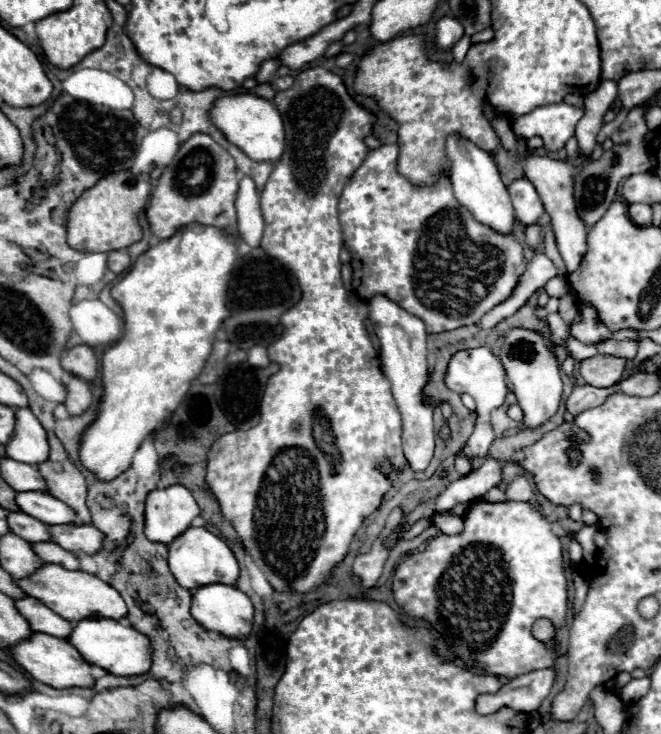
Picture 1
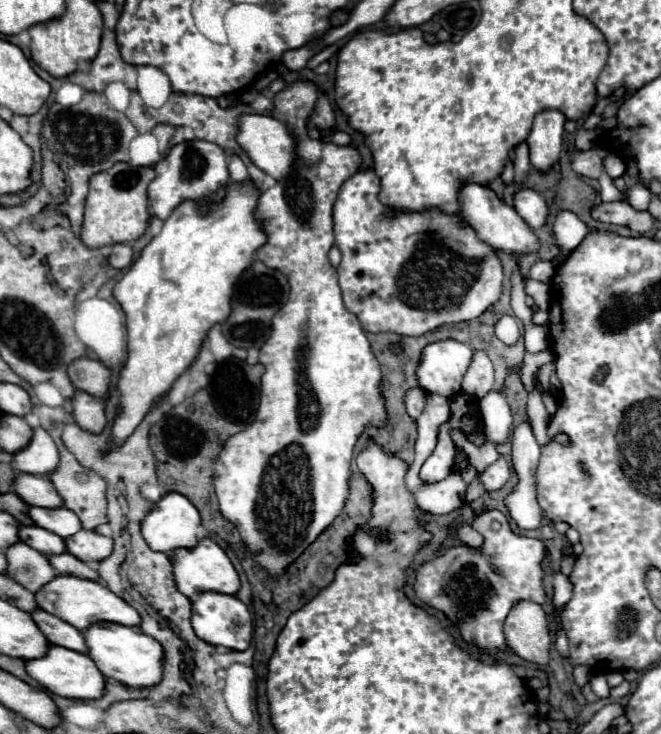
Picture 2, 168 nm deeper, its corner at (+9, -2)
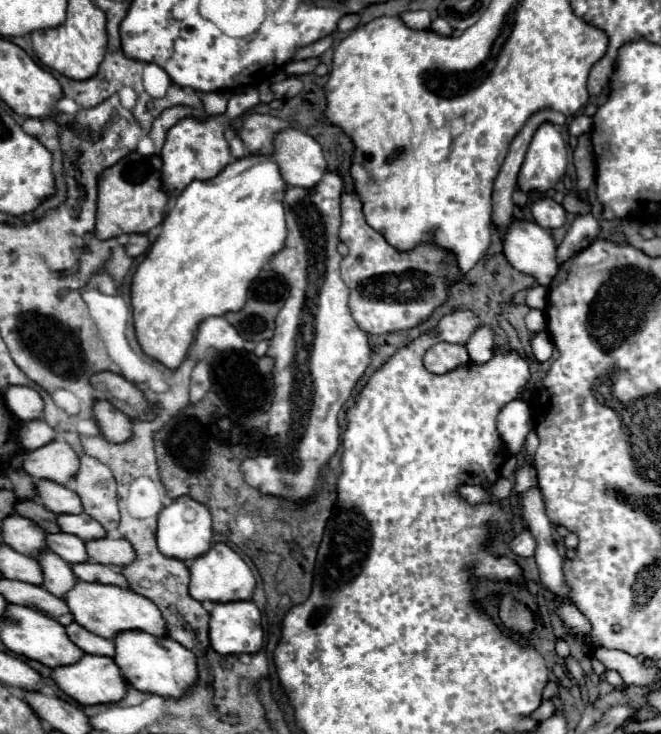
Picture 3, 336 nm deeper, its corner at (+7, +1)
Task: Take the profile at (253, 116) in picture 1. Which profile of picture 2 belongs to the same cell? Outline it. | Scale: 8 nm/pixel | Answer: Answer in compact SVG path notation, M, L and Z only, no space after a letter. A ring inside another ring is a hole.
M257 114L241 116L237 142L249 154L249 158L253 160L255 166L261 168L265 174L273 176L275 180L283 180L283 178L287 178L287 174L291 174L293 164L297 160L295 138L291 138L291 134L283 122L279 122L271 116L257 116Z

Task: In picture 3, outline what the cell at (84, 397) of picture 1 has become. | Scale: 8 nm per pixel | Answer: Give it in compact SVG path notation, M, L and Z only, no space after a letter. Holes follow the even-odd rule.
M109 401L93 403L93 417L99 425L101 435L111 443L121 443L131 435L131 421L125 413L115 409Z

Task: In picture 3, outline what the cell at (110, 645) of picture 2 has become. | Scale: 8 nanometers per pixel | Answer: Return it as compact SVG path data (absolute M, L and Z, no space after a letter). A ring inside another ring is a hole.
M119 631L111 639L115 645L113 661L119 667L121 675L139 691L155 693L161 697L181 697L187 687L191 687L197 679L195 655L169 637L155 637L145 631Z

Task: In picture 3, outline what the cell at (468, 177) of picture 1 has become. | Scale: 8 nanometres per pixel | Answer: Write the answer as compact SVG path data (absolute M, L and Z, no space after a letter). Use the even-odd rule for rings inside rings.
M513 219L501 237L507 261L521 273L533 275L539 285L549 287L557 275L555 243L547 229L537 227L533 221Z

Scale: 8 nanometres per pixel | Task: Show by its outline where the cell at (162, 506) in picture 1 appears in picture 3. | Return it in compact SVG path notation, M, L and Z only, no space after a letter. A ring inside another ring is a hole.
M183 495L171 501L171 505L163 507L157 519L157 547L163 555L173 559L195 559L203 555L213 545L213 529L211 529L211 513L205 505L193 501Z

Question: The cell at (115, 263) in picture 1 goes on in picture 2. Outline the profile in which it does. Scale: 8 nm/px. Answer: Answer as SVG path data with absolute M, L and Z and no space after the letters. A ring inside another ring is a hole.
M115 244L113 246L113 254L109 256L109 264L113 268L127 268L133 260L133 248L129 244Z

